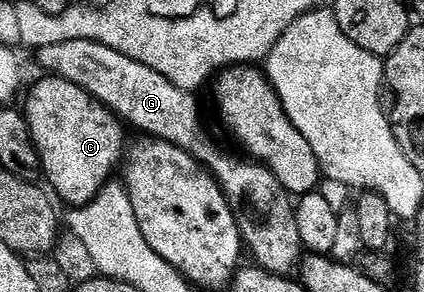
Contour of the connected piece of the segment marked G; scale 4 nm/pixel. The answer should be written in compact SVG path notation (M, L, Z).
M94 38L52 44L39 49L36 56L39 64L58 78L82 74L80 85L90 93L91 99L97 100L119 119L127 123L130 121L136 129L143 130L143 135L162 138L198 159L213 174L231 206L241 215L242 241L248 254L258 261L255 263L261 269L271 276L286 276L294 265L294 269L299 265L304 247L296 228L296 206L291 195L267 165L246 156L237 158L224 147L218 146L217 140L206 131L202 123L202 114L198 111L198 102L193 93L181 90L160 72L113 51L101 40Z

